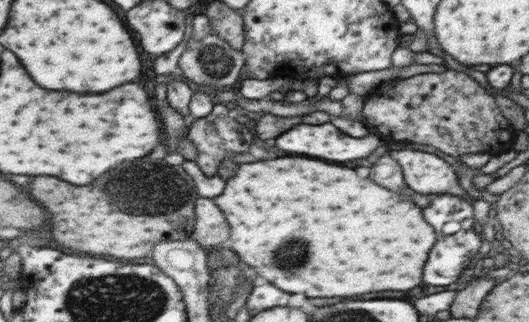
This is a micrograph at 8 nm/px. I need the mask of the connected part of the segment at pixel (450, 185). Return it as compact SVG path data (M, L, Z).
M404 149L404 151L390 151L390 157L400 165L404 183L414 193L420 195L452 193L454 197L462 195L462 189L456 183L454 169L442 159L438 159L436 155Z

